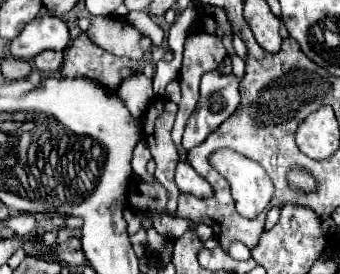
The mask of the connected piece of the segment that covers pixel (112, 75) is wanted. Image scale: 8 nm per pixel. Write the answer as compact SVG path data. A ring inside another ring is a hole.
M82 32L72 40L68 50L64 52L64 62L60 68L60 76L64 78L88 78L102 84L108 92L116 92L124 78L136 74L142 68L138 60L114 58L104 50L98 50L88 36Z

